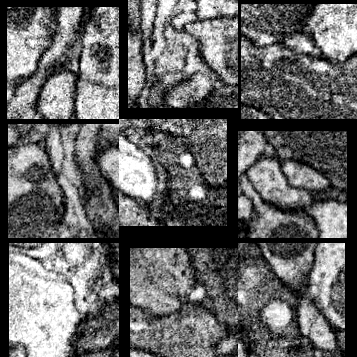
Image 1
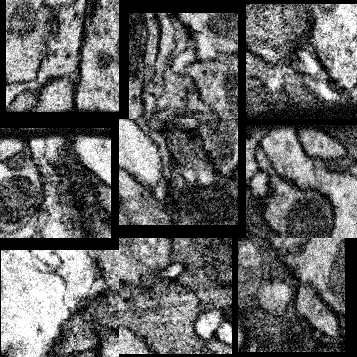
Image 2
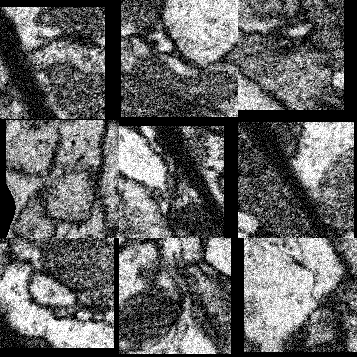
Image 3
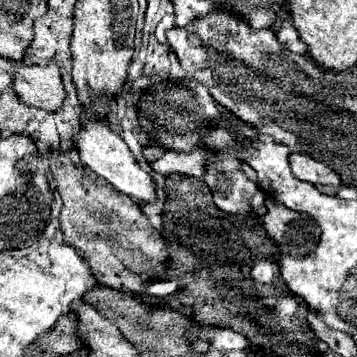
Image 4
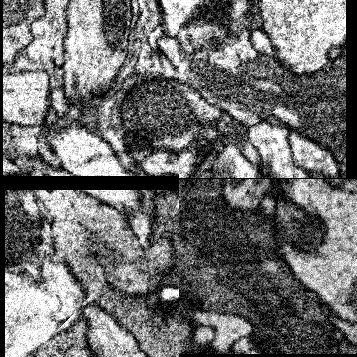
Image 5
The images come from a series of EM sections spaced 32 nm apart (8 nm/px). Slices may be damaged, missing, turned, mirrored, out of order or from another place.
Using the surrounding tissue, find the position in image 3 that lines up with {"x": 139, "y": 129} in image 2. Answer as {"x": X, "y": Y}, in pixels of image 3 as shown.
{"x": 153, "y": 147}

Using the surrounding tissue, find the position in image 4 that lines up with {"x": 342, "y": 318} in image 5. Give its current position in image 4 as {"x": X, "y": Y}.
{"x": 325, "y": 328}

